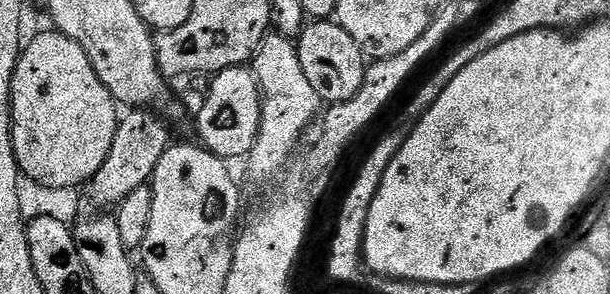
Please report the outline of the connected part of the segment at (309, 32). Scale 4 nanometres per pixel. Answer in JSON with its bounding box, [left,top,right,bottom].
[296,18,368,104]

